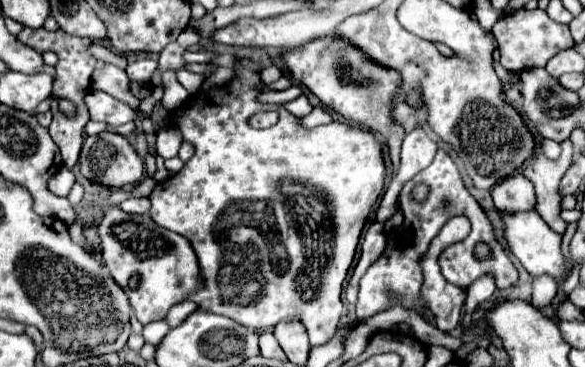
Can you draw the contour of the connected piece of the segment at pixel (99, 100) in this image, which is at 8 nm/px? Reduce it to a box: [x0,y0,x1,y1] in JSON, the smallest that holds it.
[85,91,131,127]

